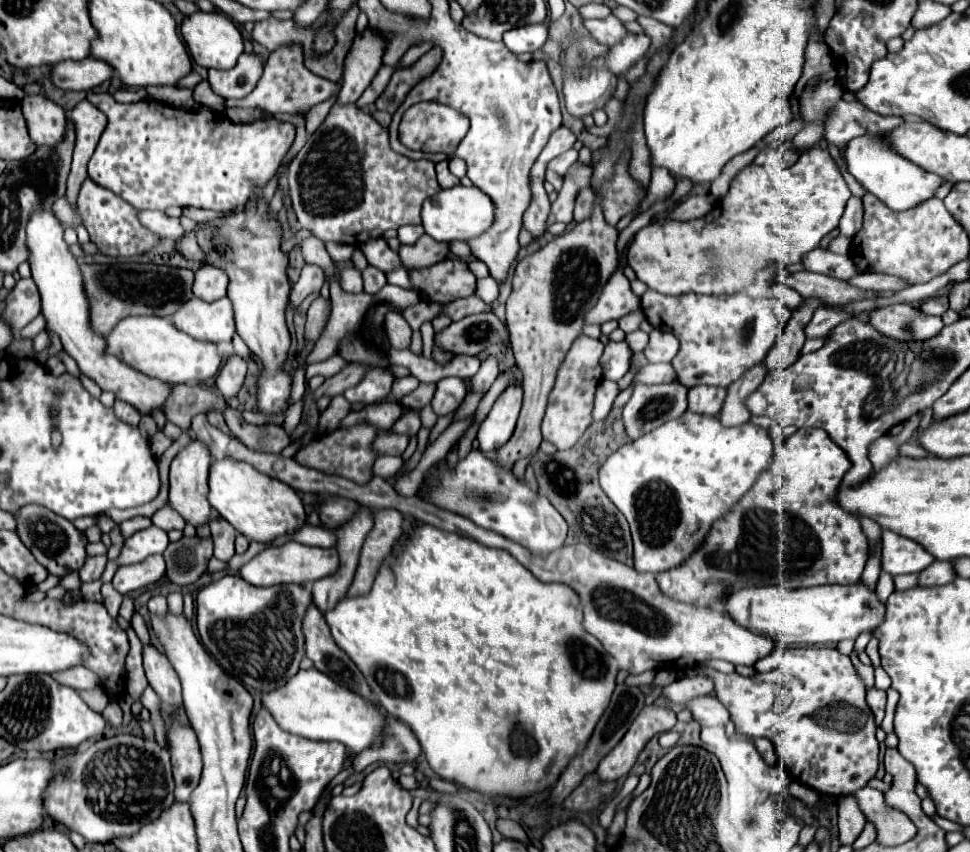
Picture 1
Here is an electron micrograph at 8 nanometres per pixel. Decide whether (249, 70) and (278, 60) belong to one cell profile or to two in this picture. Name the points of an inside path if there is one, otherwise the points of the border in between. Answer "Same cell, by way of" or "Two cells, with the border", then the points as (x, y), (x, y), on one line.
Two cells, with the border (226, 99), (246, 98), (255, 89), (257, 82), (259, 82), (259, 80), (262, 78), (264, 72), (264, 65)

